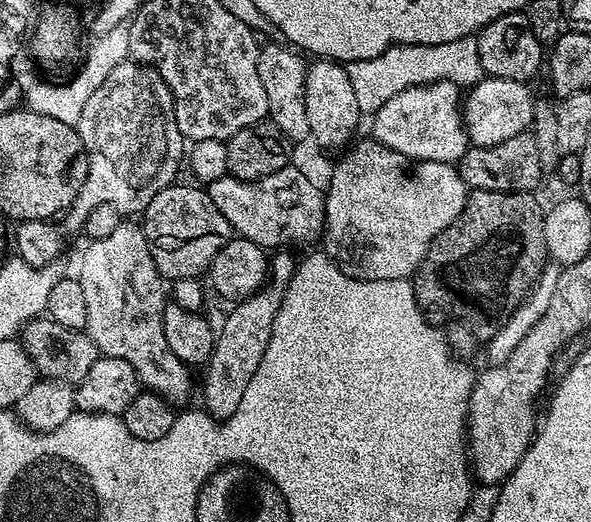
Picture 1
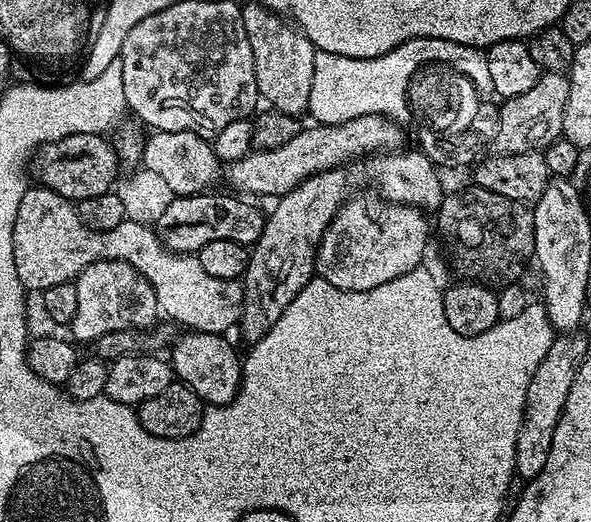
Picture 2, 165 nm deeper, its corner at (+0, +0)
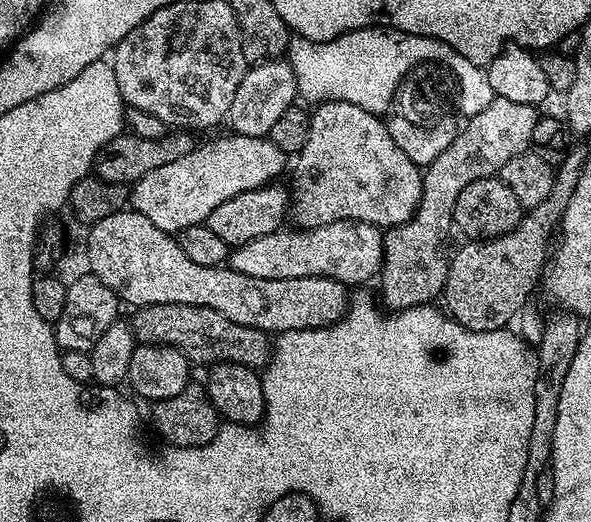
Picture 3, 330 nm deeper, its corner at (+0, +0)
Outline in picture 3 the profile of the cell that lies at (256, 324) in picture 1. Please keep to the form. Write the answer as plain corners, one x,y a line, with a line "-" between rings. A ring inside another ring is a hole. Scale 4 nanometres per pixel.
330,100
319,103
314,112
311,113
309,120
311,122
310,135
307,142
300,152
296,154
296,166
294,168
294,176
292,184
290,183
290,220
297,229
321,228
322,226
330,226
334,222
342,222
343,220
357,220
358,222
366,222
367,224
375,224
381,230
387,230
398,226
402,222
411,220
412,215
416,212
418,202
421,201
423,171
421,167
406,156
398,144
394,142
393,136
388,130
387,123
377,114
363,110
360,106
353,103
342,102
341,100

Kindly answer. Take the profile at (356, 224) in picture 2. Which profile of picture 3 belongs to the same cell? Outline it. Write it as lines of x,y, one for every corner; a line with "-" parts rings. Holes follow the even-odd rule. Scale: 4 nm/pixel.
343,220
321,228
281,230
254,238
254,242
237,244
230,252
230,267
238,274
250,274
250,278
285,280
325,276
339,284
364,286
367,280
375,281
384,265
384,237
375,224

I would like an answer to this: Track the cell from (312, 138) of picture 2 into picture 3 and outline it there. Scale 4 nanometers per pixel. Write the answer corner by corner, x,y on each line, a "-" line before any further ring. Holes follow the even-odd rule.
235,134
220,136
217,140
208,140
197,143
186,158
178,158
178,162
169,162
167,166
158,166
158,170
150,170
131,189
130,204
135,211
141,212
158,230
178,234
183,228
189,228
195,224
203,224
208,215
222,202
230,202
234,194
242,194
246,190
258,190
262,186
271,184
281,179
284,172
284,160
286,153
274,142
264,137
244,137

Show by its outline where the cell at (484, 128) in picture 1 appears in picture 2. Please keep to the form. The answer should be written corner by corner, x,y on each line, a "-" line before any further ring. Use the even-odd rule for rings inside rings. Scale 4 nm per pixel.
425,67
412,75
408,83
410,120
413,125
421,123
419,147
444,170
460,168
468,163
471,165
485,151
483,148
491,145
498,115
497,105
492,105
492,102
480,95
471,80
452,68

